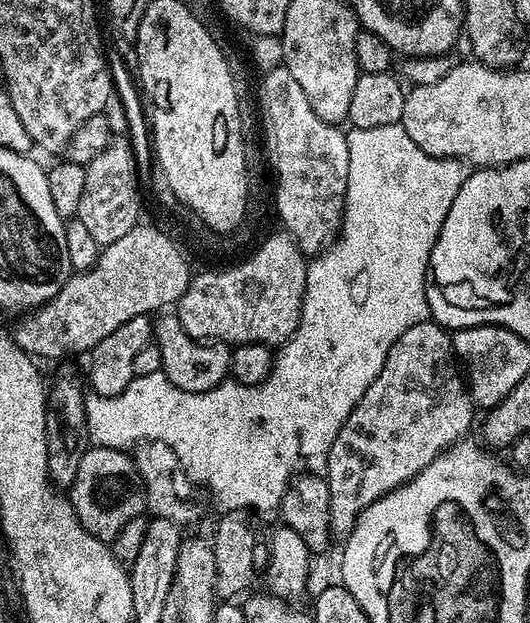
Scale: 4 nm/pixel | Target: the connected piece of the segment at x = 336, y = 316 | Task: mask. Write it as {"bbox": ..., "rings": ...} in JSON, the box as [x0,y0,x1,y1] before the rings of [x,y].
{"bbox":[85,126,470,513],"rings":[[[400,126],[391,128],[350,127],[347,132],[347,150],[349,151],[347,194],[345,195],[345,213],[341,216],[339,235],[324,251],[308,261],[307,286],[305,287],[305,298],[301,307],[301,321],[297,327],[297,333],[280,345],[273,362],[273,369],[267,379],[255,386],[226,382],[206,392],[188,392],[179,390],[179,386],[171,383],[164,372],[160,370],[149,372],[146,376],[134,375],[132,382],[117,396],[86,395],[85,413],[87,414],[90,445],[98,448],[125,450],[138,442],[158,440],[171,446],[183,471],[190,476],[198,488],[207,493],[208,499],[210,496],[221,507],[222,513],[234,512],[240,508],[252,510],[254,513],[269,512],[272,508],[273,511],[280,509],[283,494],[288,490],[294,477],[304,472],[309,474],[324,473],[325,463],[331,450],[331,442],[335,442],[335,434],[339,434],[339,430],[343,430],[343,422],[347,422],[351,410],[355,410],[355,406],[359,406],[359,398],[363,398],[363,394],[367,394],[367,386],[371,386],[371,382],[375,382],[375,378],[379,378],[379,370],[383,370],[383,362],[387,362],[387,354],[391,350],[391,346],[395,346],[397,339],[411,326],[430,319],[425,281],[429,274],[431,250],[439,238],[443,218],[447,218],[447,210],[451,210],[451,202],[455,202],[455,194],[459,194],[459,186],[463,186],[463,182],[470,174],[466,161],[460,158],[440,160],[437,156],[419,150],[419,146],[415,146],[415,142],[411,142],[411,138],[407,138],[407,130],[403,130]]]}

